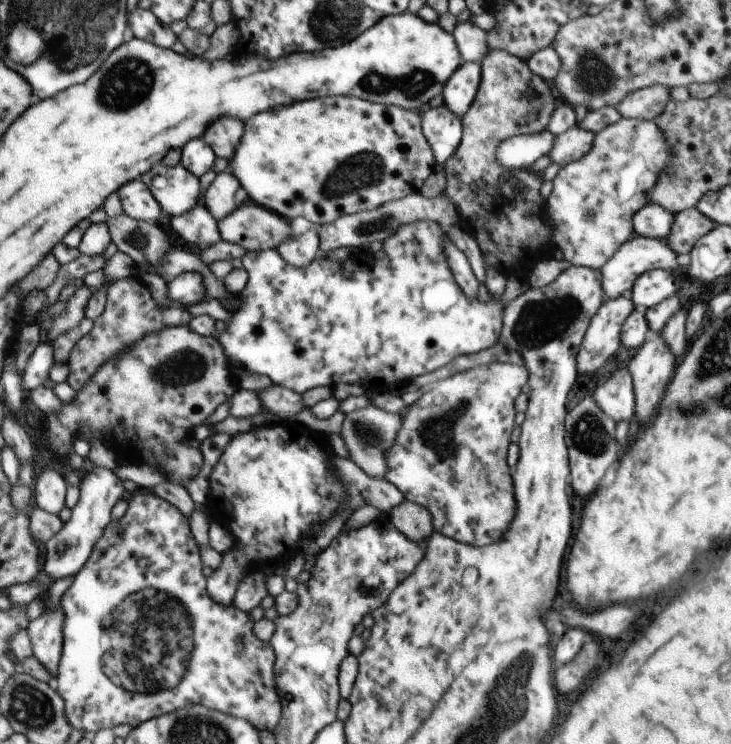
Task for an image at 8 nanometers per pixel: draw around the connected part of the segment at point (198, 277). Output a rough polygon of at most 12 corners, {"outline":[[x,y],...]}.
{"outline":[[200,271],[186,272],[168,282],[168,296],[178,305],[207,300]]}

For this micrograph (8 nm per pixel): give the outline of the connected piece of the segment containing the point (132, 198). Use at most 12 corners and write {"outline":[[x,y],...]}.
{"outline":[[146,182],[119,196],[127,215],[154,225],[164,208]]}

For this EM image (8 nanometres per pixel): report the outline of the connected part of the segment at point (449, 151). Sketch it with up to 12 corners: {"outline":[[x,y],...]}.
{"outline":[[442,105],[425,110],[421,125],[437,156],[448,162],[464,122]]}

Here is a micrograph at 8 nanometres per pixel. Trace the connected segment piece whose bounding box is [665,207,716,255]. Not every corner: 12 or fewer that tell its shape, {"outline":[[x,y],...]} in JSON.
{"outline":[[696,207],[674,216],[665,237],[677,255],[688,254],[715,226]]}

